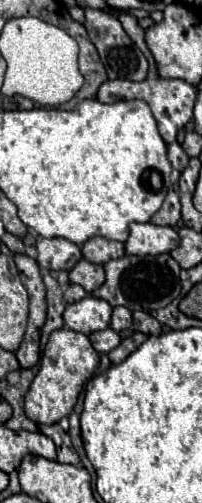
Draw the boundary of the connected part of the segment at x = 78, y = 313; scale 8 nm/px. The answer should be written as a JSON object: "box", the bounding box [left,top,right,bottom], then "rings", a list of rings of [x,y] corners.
{"box":[64,296,112,336],"rings":[[[86,296],[86,298],[66,306],[64,324],[74,332],[90,336],[92,332],[108,328],[110,316],[112,316],[112,306],[106,300]]]}

